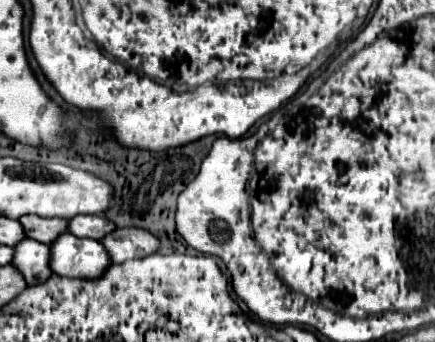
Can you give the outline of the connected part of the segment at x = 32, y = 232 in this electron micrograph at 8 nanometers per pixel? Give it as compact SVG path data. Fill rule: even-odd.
M22 216L20 224L28 238L34 238L42 244L52 244L60 234L68 230L68 220L64 218L40 218L40 216Z

